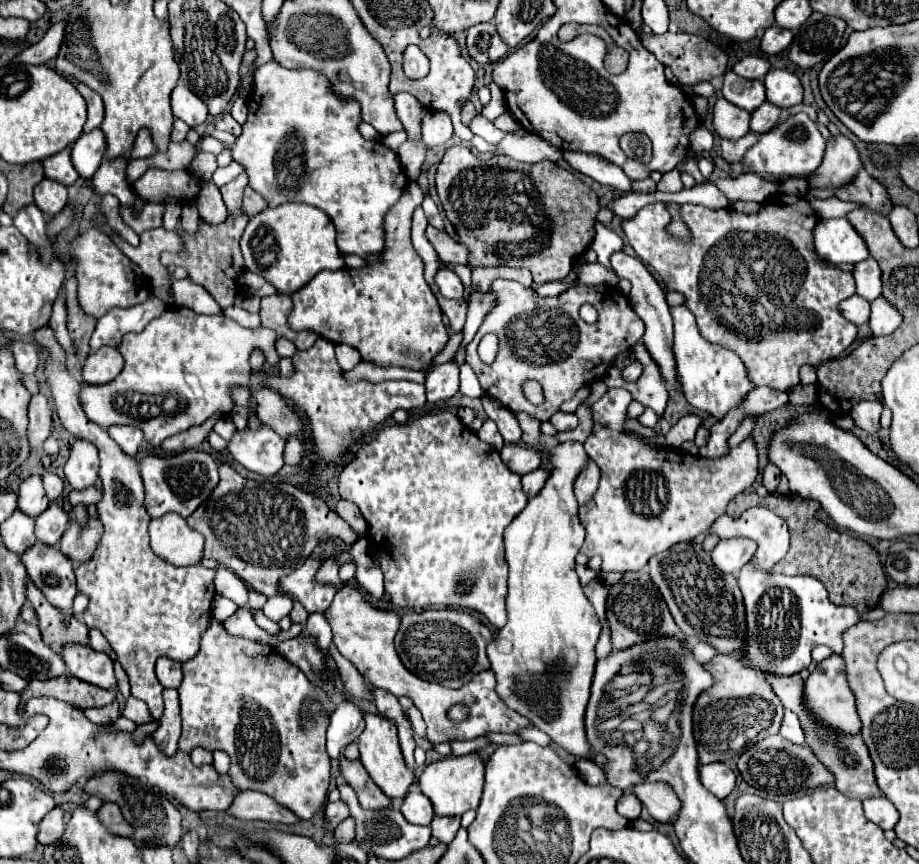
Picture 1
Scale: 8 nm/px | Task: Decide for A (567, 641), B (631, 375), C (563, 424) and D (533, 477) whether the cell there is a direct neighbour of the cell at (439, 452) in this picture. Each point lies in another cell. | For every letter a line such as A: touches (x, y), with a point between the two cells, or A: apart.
A: touches (507, 563)
B: apart
C: apart
D: touches (522, 488)

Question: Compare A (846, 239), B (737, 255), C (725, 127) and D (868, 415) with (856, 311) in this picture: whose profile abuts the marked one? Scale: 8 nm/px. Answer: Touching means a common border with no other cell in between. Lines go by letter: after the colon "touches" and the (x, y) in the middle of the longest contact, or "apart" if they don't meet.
A: apart
B: touches (842, 314)
C: apart
D: apart

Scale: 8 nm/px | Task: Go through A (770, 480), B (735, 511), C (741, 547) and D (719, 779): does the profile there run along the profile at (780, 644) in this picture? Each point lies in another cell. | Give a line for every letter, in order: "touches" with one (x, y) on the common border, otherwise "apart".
A: apart
B: touches (772, 512)
C: touches (747, 538)
D: apart

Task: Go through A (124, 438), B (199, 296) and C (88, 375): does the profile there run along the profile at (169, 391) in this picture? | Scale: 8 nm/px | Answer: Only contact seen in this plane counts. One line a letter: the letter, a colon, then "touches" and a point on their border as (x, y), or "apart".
A: touches (132, 425)
B: touches (195, 311)
C: touches (115, 377)

